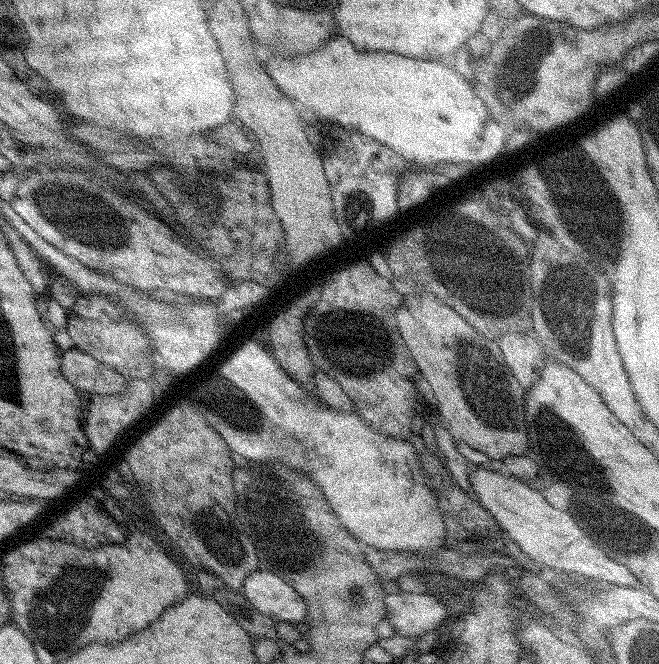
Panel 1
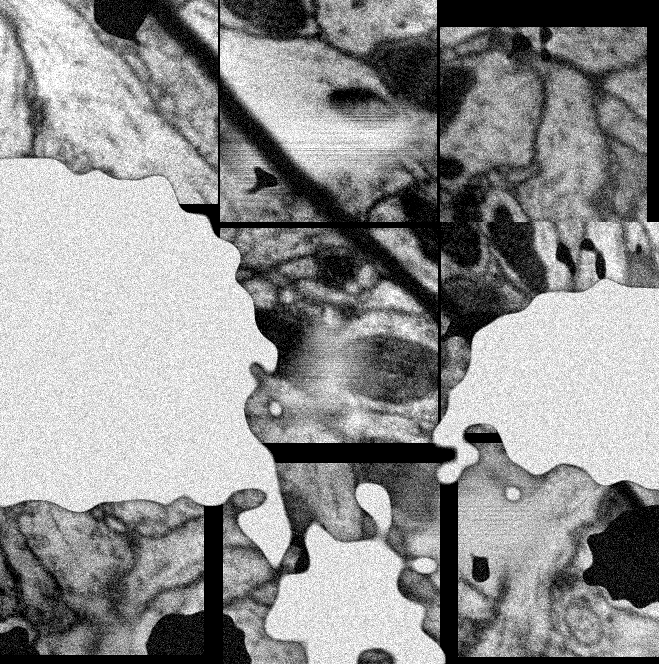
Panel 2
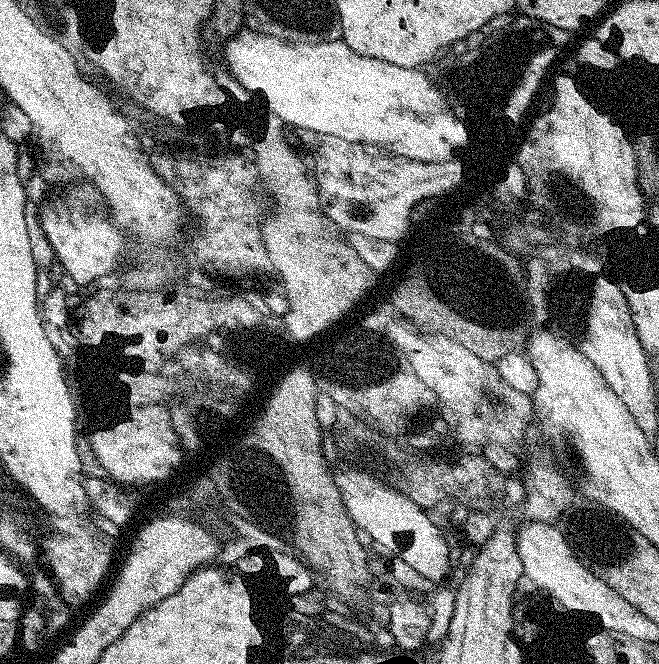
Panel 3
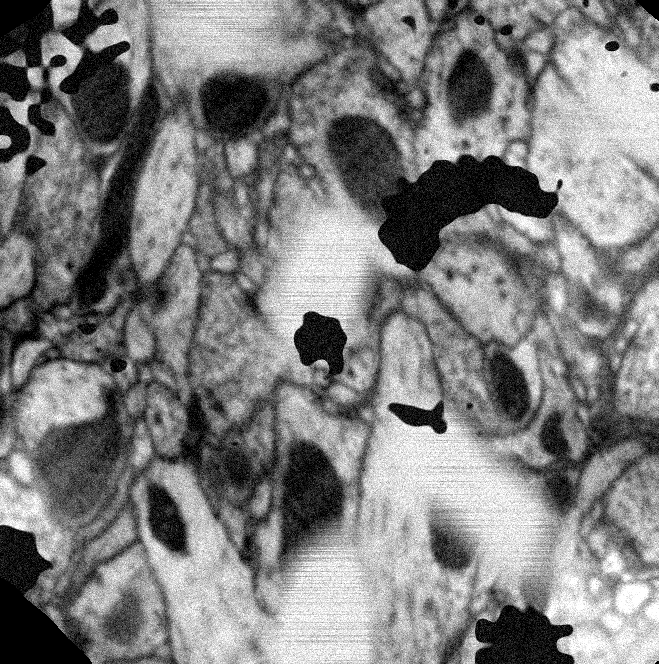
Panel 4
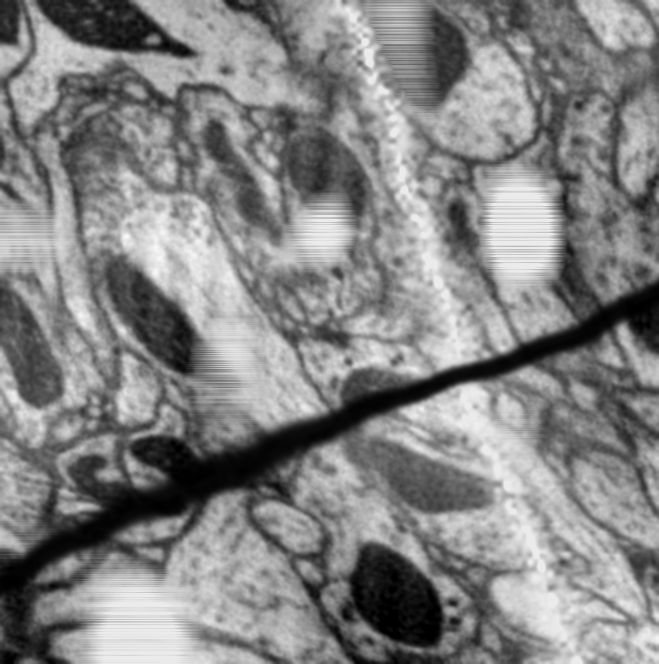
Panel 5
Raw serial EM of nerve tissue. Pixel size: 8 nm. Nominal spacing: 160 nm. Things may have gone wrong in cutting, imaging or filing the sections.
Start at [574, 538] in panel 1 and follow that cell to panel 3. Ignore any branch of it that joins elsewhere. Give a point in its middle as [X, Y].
[547, 559]

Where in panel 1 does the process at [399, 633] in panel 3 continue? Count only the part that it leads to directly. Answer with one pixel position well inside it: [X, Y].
[414, 614]

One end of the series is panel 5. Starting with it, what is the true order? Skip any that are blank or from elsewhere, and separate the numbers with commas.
5, 4, 2, 3, 1

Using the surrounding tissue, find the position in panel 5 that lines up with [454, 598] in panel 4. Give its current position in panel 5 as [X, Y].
[85, 221]

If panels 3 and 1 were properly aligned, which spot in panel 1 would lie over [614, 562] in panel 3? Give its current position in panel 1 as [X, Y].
[624, 537]

